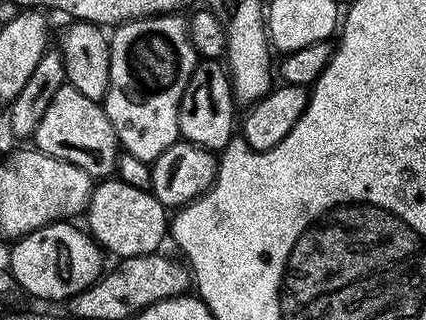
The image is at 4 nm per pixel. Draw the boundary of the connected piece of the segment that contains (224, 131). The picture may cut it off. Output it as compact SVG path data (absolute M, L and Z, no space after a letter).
M203 61L196 66L189 77L189 85L185 85L185 93L179 102L179 134L188 143L196 143L212 153L222 152L224 147L232 146L231 134L237 131L237 104L231 91L231 80L224 64L219 61Z

